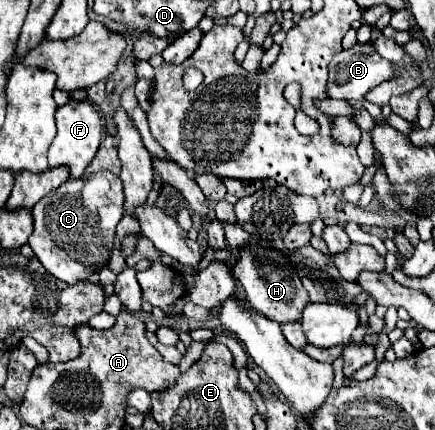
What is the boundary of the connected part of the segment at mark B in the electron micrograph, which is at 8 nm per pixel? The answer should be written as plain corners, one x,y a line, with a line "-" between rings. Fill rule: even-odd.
354,45
332,59
328,75
328,97
330,99
358,99
380,85
382,81
394,77
394,65
376,55
366,45

